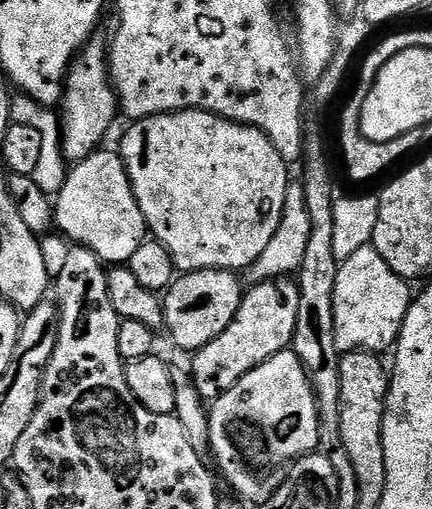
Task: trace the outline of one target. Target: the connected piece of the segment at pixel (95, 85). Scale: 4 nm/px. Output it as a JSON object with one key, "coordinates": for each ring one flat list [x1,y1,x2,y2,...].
{"coordinates":[[92,37,66,71,60,111,62,110,62,154,70,164,84,160,99,149,105,143,102,141,105,140,114,117,119,117,120,114,118,95,110,83,108,46,99,38]]}

